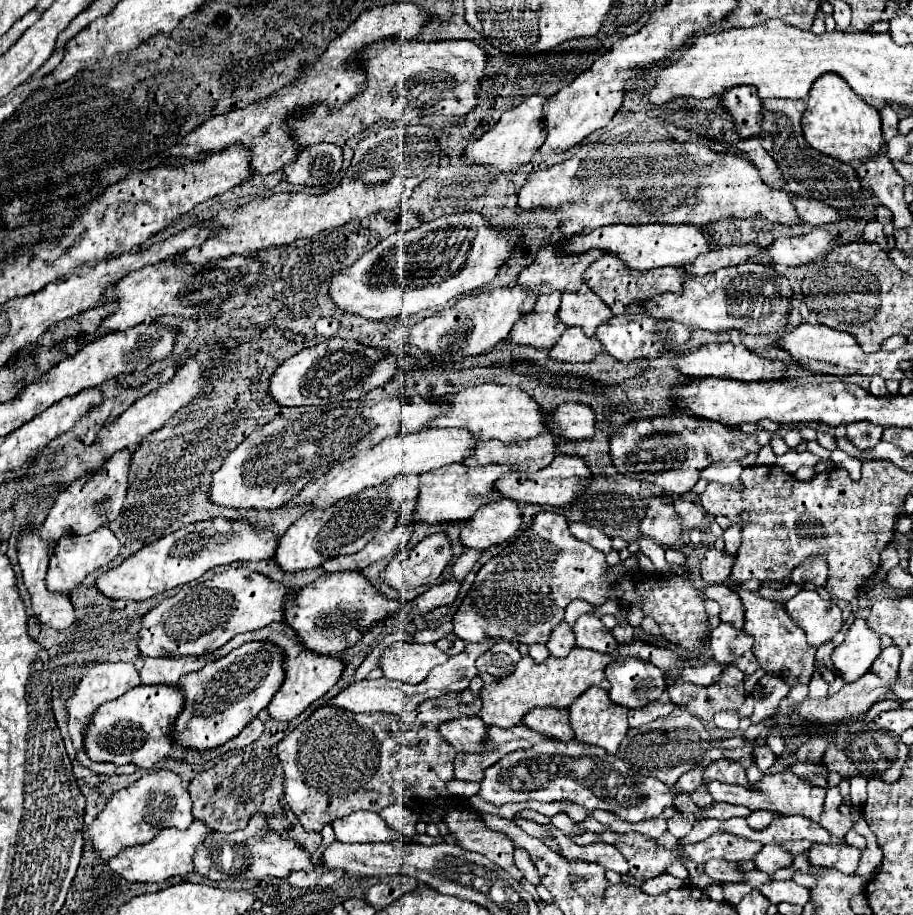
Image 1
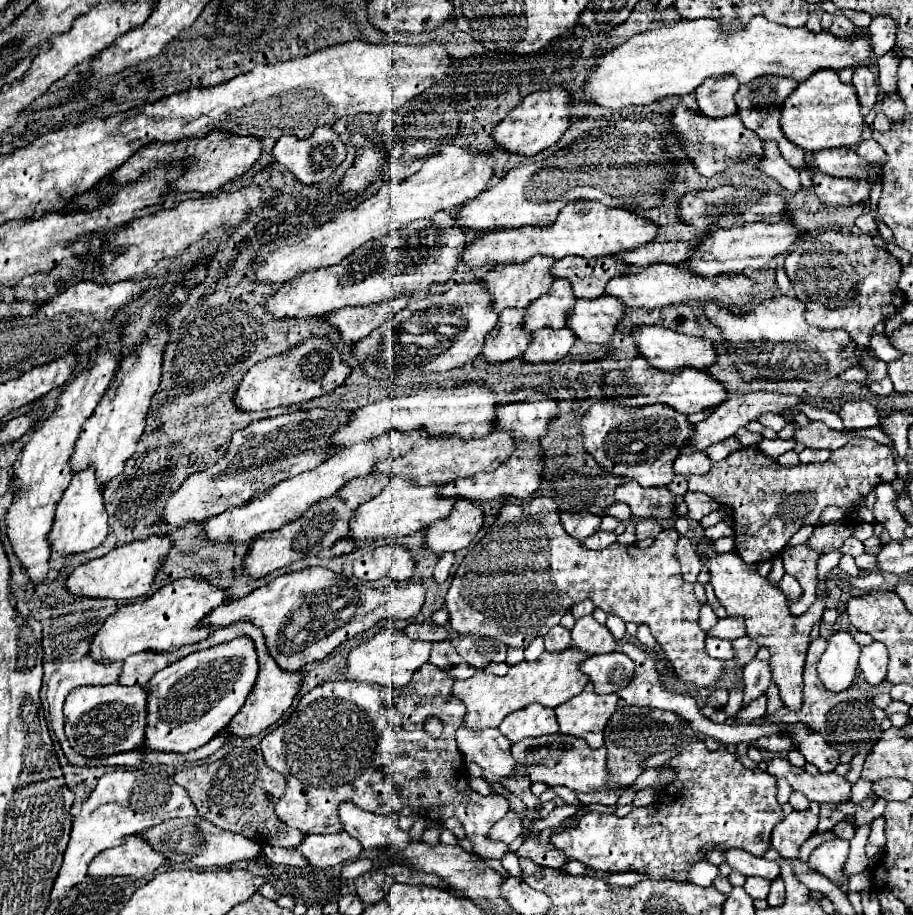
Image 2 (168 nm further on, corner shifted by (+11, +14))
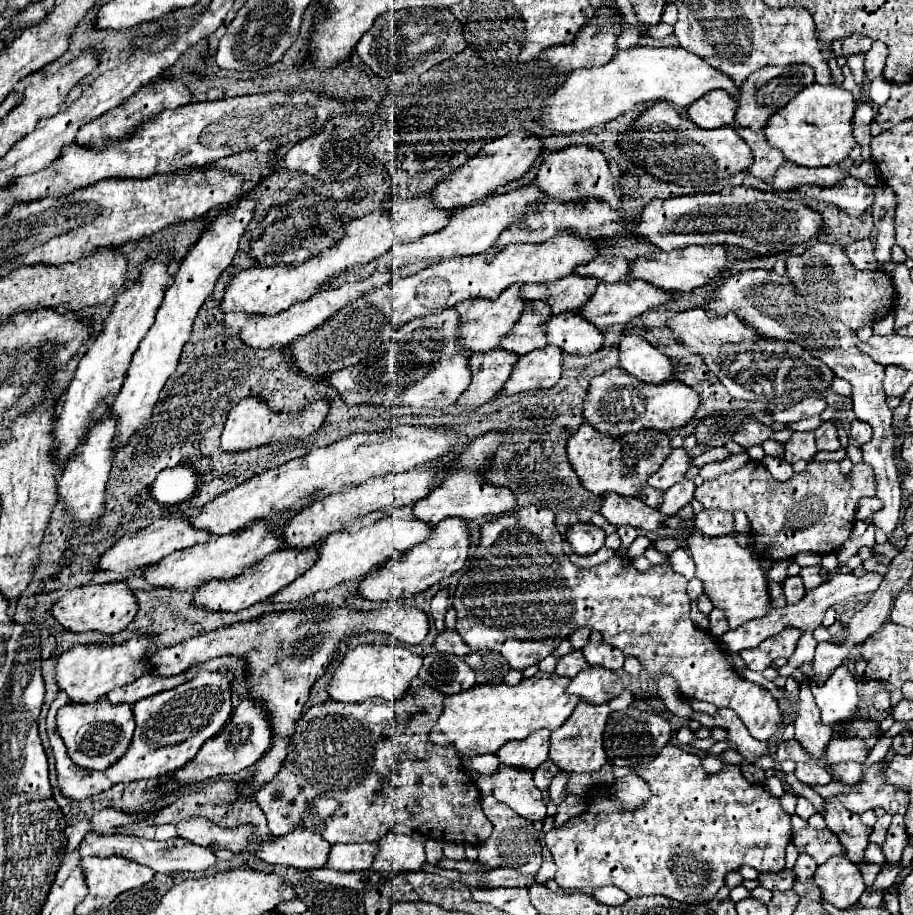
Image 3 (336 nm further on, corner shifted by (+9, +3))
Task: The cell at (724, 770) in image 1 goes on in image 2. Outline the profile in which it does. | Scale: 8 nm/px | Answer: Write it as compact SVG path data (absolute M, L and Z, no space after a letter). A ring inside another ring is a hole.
M680 737L680 739L676 741L676 745L674 745L674 751L676 751L676 755L674 755L664 767L674 769L676 775L674 775L674 779L672 779L670 785L666 785L662 791L658 791L656 801L654 801L652 805L648 805L648 807L634 807L626 817L616 817L614 813L598 813L598 811L584 813L584 815L578 819L578 823L576 823L574 827L568 827L568 829L564 829L564 831L560 831L560 833L552 831L550 841L552 841L552 845L554 845L558 851L562 851L562 853L566 855L566 861L580 861L580 863L584 863L588 869L594 869L594 871L612 871L612 873L616 873L616 871L636 871L636 873L646 873L646 875L650 875L652 879L672 879L670 875L680 873L680 871L686 871L686 863L702 861L704 855L706 855L708 851L714 851L714 849L718 849L718 851L744 849L744 851L748 851L748 853L752 853L752 855L756 855L756 857L764 857L764 853L770 849L770 835L772 835L774 825L780 823L780 821L784 819L784 815L782 815L782 805L776 801L776 777L772 777L770 773L766 773L766 771L762 771L762 769L758 769L758 767L756 767L756 769L744 767L726 747L720 747L718 751L708 751L706 745L704 745L704 741L702 741L702 739L696 739L696 737Z

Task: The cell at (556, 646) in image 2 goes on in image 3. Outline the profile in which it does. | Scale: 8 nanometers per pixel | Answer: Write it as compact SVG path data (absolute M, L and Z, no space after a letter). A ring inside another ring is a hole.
M572 650L570 654L558 658L558 664L556 664L556 674L560 676L568 676L568 678L574 678L578 672L586 670L590 664L586 664L584 656L580 650Z

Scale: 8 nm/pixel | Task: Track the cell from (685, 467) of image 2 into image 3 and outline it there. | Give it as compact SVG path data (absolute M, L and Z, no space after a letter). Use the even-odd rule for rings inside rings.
M684 478L682 482L670 486L668 492L664 494L664 504L660 506L660 510L664 514L676 514L682 506L686 506L692 500L694 490L696 490L696 486L690 478Z

